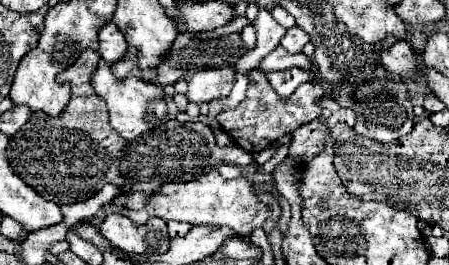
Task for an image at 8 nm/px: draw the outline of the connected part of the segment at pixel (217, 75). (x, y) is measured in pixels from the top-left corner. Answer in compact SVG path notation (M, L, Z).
M221 67L221 69L201 69L189 79L187 99L201 105L209 103L217 97L227 97L231 93L235 79L235 67Z

